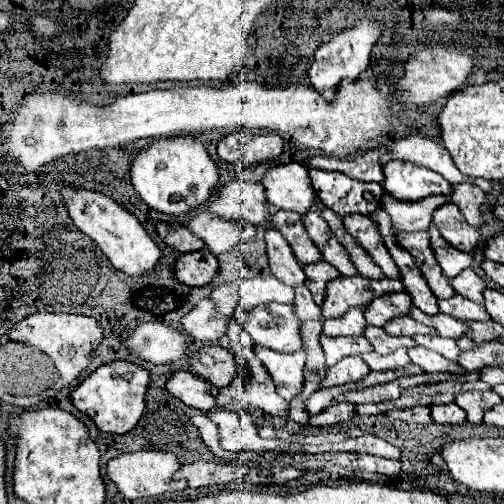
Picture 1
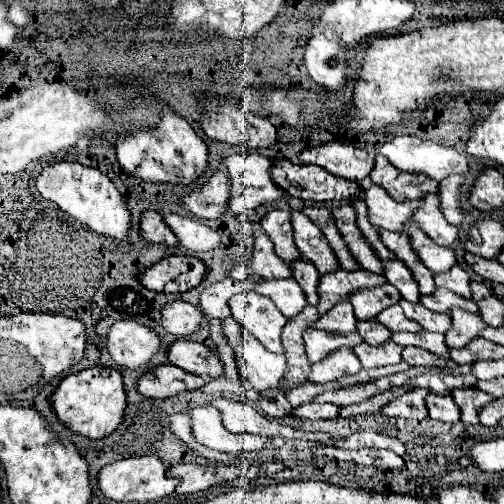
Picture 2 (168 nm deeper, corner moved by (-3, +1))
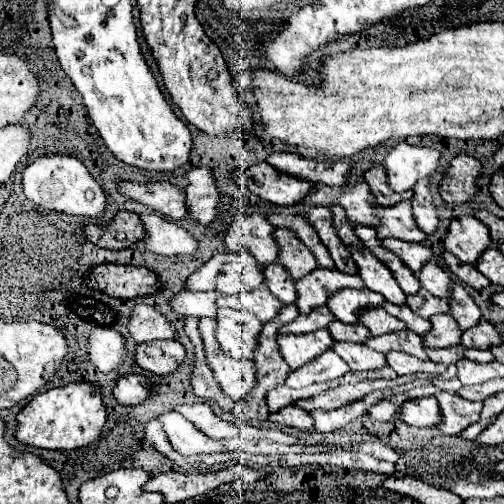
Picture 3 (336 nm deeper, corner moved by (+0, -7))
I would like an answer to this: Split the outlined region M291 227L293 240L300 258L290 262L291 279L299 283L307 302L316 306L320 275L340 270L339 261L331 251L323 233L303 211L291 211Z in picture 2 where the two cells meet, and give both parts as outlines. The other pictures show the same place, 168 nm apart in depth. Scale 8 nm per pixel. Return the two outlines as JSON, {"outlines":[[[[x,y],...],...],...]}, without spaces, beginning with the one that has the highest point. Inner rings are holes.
{"outlines":[[[[292,210],[290,220],[293,240],[301,259],[315,265],[320,275],[340,270],[339,261],[336,260],[325,236],[308,220],[306,214]]],[[[301,257],[290,262],[290,267],[291,279],[299,283],[307,302],[316,306],[319,300],[318,284],[320,280],[320,273],[317,268],[315,268],[315,265],[301,259]]]]}

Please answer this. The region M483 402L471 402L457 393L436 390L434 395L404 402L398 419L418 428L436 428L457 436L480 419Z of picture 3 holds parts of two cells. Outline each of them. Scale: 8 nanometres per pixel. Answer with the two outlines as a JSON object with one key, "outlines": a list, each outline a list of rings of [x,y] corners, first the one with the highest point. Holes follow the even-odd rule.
{"outlines":[[[[438,389],[435,391],[434,397],[440,403],[443,417],[438,430],[444,434],[457,436],[480,419],[482,401],[471,402],[457,393]]],[[[434,395],[404,402],[398,417],[402,423],[418,428],[436,428],[442,423],[440,403]]]]}

